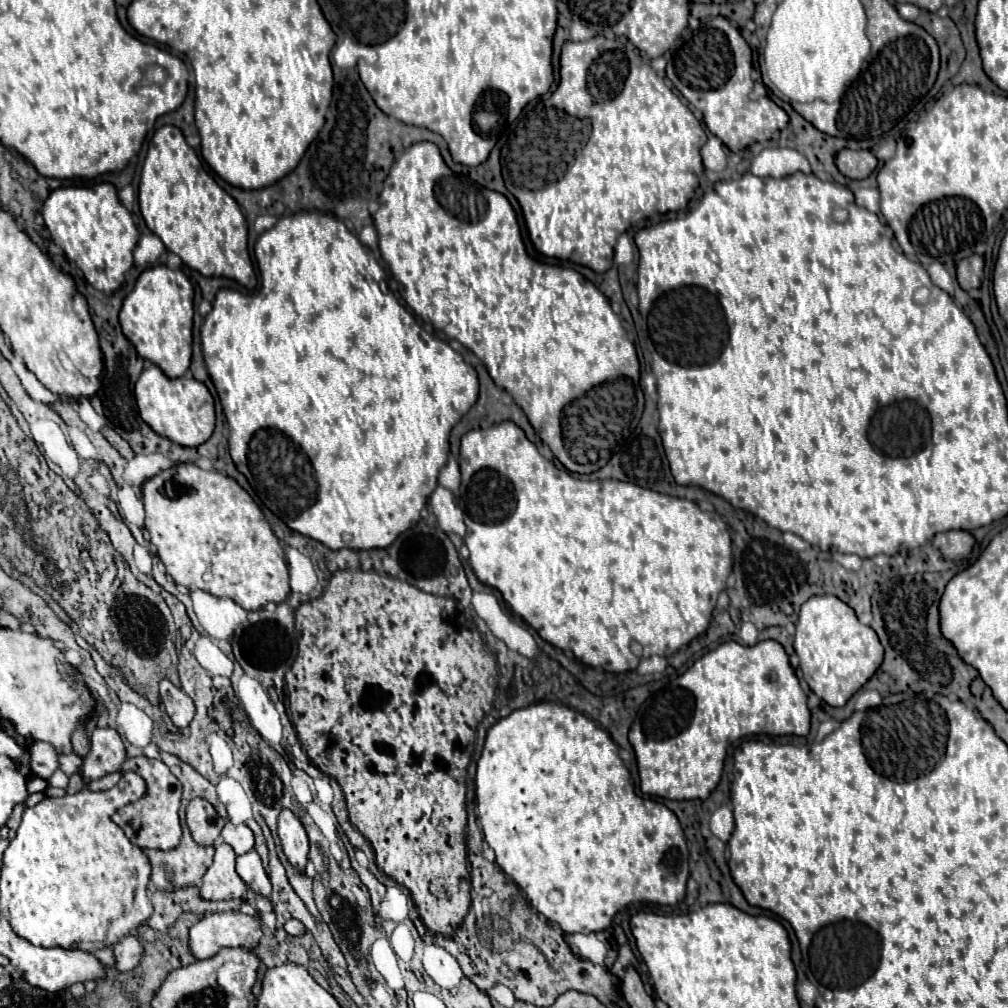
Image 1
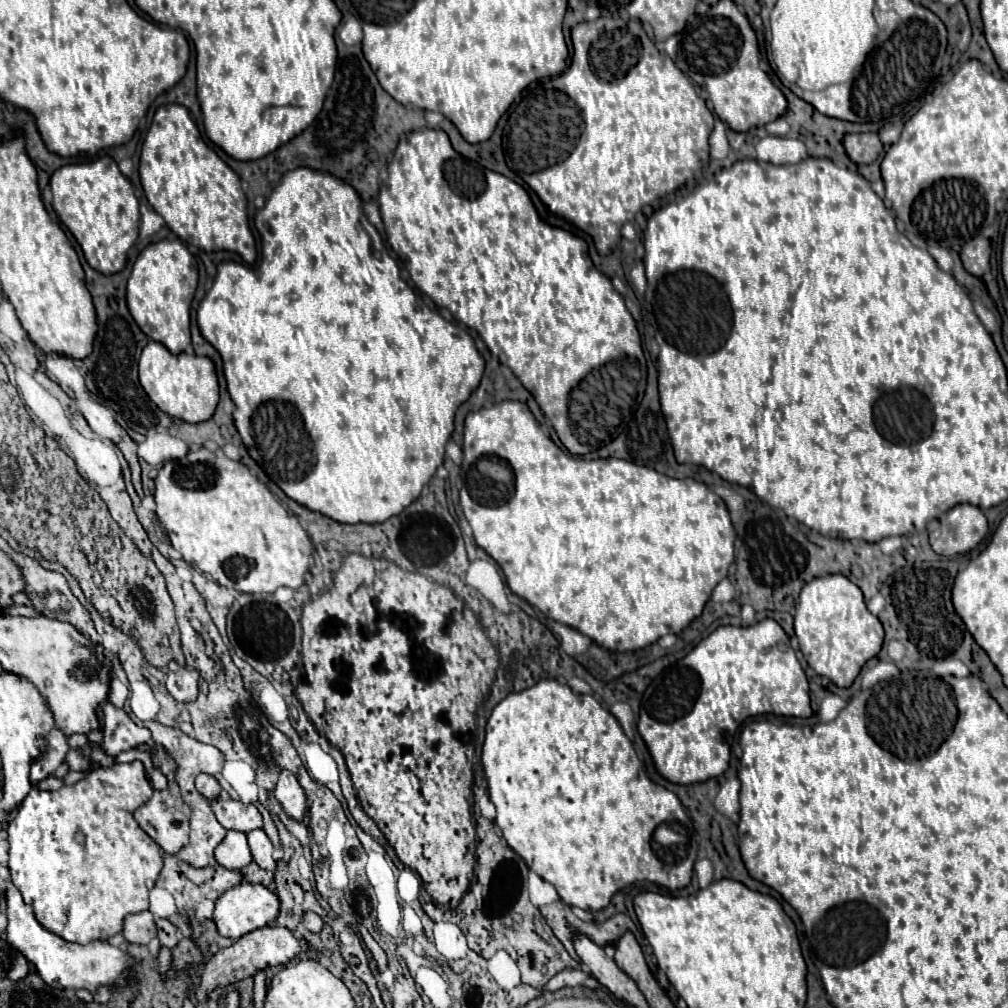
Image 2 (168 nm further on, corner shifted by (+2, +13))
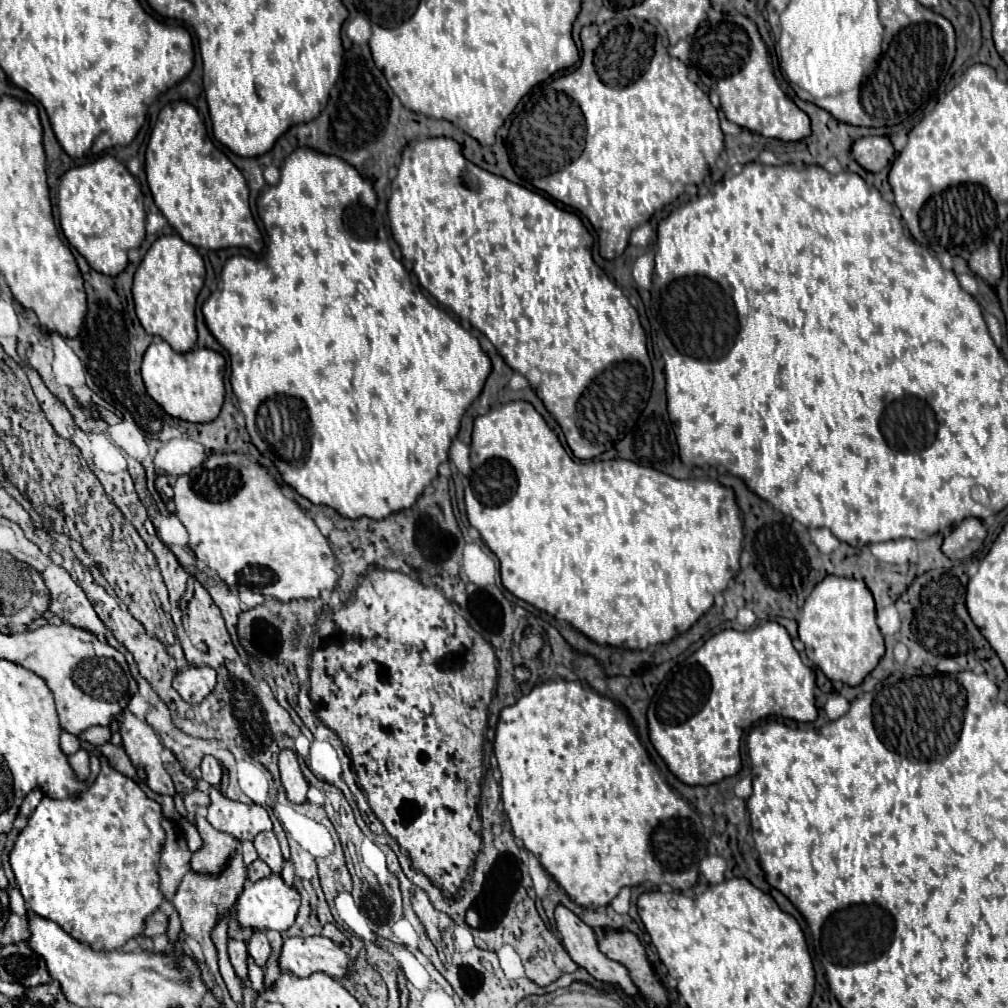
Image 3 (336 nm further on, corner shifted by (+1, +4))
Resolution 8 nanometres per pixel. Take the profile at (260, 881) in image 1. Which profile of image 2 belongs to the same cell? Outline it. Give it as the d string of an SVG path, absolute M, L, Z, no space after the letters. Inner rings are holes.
M254 829L248 833L248 845L252 849L254 861L266 869L266 871L274 871L276 869L276 861L272 857L272 841L268 839L268 835L264 833L264 829Z

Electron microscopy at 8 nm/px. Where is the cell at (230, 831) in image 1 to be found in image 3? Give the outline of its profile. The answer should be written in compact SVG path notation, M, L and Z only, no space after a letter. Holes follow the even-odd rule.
M215 788L209 798L211 804L207 808L207 822L215 830L227 832L237 840L253 840L259 832L271 830L269 812L263 806L233 802Z

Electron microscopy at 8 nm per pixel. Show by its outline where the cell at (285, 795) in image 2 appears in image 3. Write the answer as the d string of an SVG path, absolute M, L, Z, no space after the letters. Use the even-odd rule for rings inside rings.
M283 750L279 754L279 772L281 772L281 784L285 788L287 800L293 804L303 804L307 800L307 780L301 774L297 754L291 750Z

